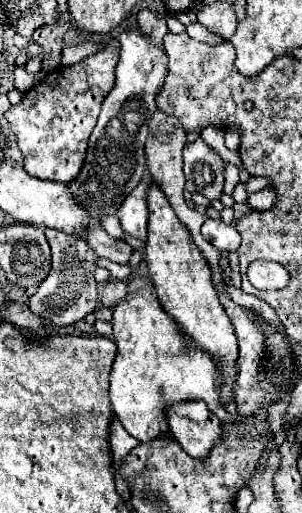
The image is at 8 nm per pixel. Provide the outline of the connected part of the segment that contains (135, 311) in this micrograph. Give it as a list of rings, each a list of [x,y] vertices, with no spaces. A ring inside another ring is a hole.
[[[137,275],[129,279],[127,289],[129,295],[115,305],[111,319],[117,357],[109,375],[109,399],[115,415],[129,435],[141,443],[159,437],[169,429],[163,415],[165,407],[187,399],[203,399],[223,423],[235,423],[235,413],[227,411],[223,405],[217,405],[217,371],[213,359],[207,353],[195,349],[191,341],[185,341],[185,335],[179,333],[173,317],[169,317],[159,305],[153,283],[147,277]]]

